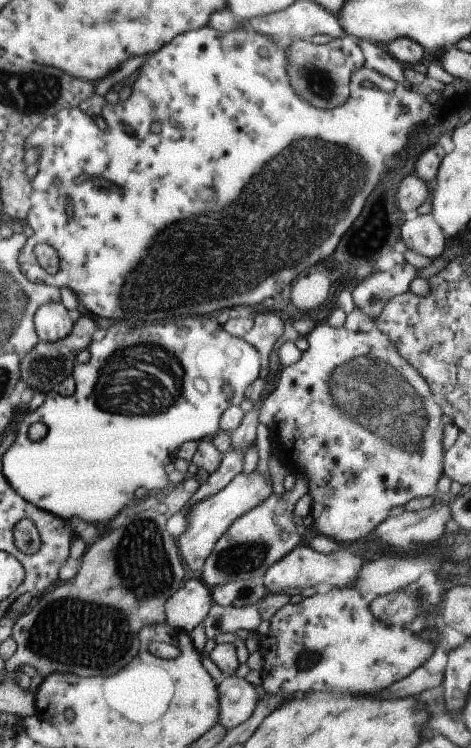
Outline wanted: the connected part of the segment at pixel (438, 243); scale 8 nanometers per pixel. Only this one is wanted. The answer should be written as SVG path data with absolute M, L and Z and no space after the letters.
M431 214L415 215L412 220L407 220L402 224L402 241L406 243L409 250L426 256L430 260L434 260L445 250L447 238L445 233L440 229L440 226L435 224Z

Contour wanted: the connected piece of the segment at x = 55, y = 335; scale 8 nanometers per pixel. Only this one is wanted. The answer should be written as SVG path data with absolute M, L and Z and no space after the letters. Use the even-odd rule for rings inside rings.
M47 303L37 309L33 317L39 341L59 342L73 330L73 322L62 303Z

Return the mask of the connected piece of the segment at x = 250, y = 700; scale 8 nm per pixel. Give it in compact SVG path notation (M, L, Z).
M236 676L226 677L217 686L219 693L219 720L224 729L232 729L243 724L255 710L259 702L252 684Z

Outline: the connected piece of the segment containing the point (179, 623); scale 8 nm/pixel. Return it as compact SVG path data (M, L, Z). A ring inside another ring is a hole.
M188 580L165 605L166 623L190 633L210 613L214 601L211 590L200 580Z

